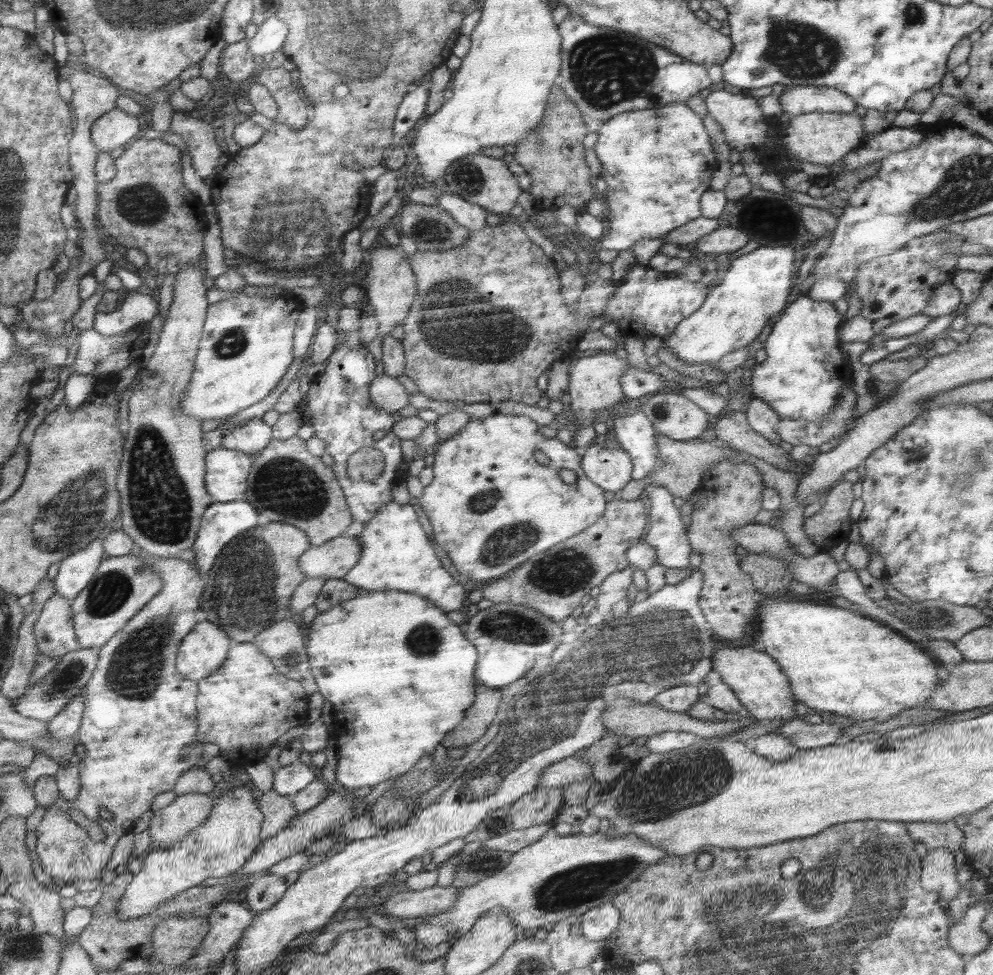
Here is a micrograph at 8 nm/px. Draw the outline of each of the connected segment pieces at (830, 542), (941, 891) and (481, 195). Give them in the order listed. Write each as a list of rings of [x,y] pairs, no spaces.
[[[840,480],[838,484],[826,492],[820,510],[813,516],[804,519],[802,530],[812,541],[812,544],[819,548],[820,552],[828,553],[836,544],[848,539],[852,523],[849,510],[854,500],[852,482]]]
[[[934,849],[922,859],[922,877],[920,886],[924,890],[934,891],[946,901],[952,901],[960,892],[961,879],[955,871],[960,858],[946,849]]]
[[[468,154],[467,157],[456,160],[443,176],[443,188],[450,190],[452,194],[460,196],[472,204],[485,208],[490,213],[502,214],[514,208],[516,198],[520,196],[518,179],[508,170],[506,162],[497,160],[484,154]]]

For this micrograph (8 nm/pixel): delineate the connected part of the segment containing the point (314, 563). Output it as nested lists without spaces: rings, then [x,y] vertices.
[[[340,536],[324,545],[308,549],[299,558],[299,569],[306,577],[326,576],[342,579],[359,561],[363,546],[357,536]]]

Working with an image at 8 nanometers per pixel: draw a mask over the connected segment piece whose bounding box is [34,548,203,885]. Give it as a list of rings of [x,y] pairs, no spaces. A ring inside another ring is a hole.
[[[136,548],[132,554],[142,564],[150,565],[161,574],[165,585],[163,590],[144,606],[135,617],[127,622],[107,644],[99,647],[98,662],[91,680],[87,682],[84,690],[85,707],[81,725],[76,731],[76,736],[86,748],[86,755],[77,759],[79,767],[79,779],[81,787],[76,800],[58,798],[54,806],[46,808],[42,820],[36,832],[36,853],[42,863],[42,869],[55,880],[66,884],[79,884],[80,882],[104,878],[104,870],[108,870],[108,862],[112,862],[112,854],[116,854],[116,846],[124,842],[124,835],[132,832],[134,822],[152,808],[152,800],[166,792],[173,790],[176,782],[187,770],[196,766],[202,757],[203,745],[196,743],[186,756],[182,756],[182,750],[193,744],[196,736],[196,696],[198,688],[196,682],[184,680],[180,674],[176,676],[174,660],[178,652],[178,644],[182,638],[194,628],[198,622],[194,616],[200,610],[200,577],[196,567],[188,561],[174,558],[158,558],[148,554],[141,548]],[[68,810],[82,812],[91,822],[90,829],[82,828],[68,816]]]

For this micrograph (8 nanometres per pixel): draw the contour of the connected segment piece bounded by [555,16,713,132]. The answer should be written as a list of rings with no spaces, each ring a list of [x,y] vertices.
[[[567,16],[559,24],[559,30],[564,30],[564,74],[560,74],[560,78],[555,78],[556,84],[562,87],[567,97],[579,107],[588,130],[592,132],[598,132],[608,120],[624,112],[662,108],[673,102],[686,103],[688,98],[696,96],[700,90],[708,88],[713,83],[713,80],[708,78],[707,66],[664,50],[664,47],[654,46],[642,38],[612,30],[608,30],[610,36],[606,36],[606,28],[588,24],[578,16]]]

